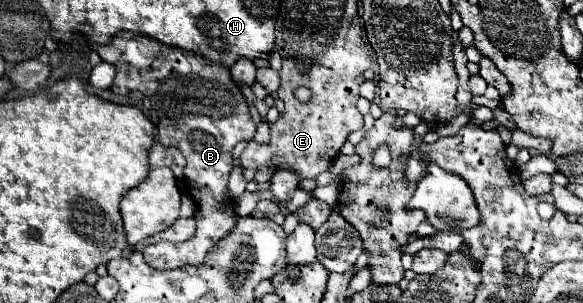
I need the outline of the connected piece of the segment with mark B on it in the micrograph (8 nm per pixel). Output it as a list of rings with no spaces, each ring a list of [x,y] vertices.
[[[120,31],[106,45],[90,43],[90,47],[102,57],[102,61],[118,67],[112,83],[114,93],[126,95],[130,91],[142,91],[146,97],[154,99],[154,109],[160,119],[158,141],[162,145],[178,147],[186,157],[184,177],[188,181],[190,195],[198,205],[194,215],[198,229],[196,237],[180,245],[148,245],[144,249],[144,259],[156,269],[176,269],[202,263],[212,243],[216,243],[218,237],[224,237],[238,219],[228,197],[228,175],[232,171],[234,145],[238,141],[250,141],[256,133],[256,123],[250,117],[246,97],[234,83],[226,65],[208,61],[206,57],[186,49],[164,45],[150,37]]]

